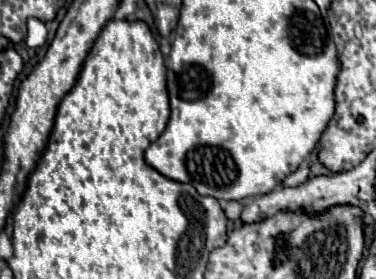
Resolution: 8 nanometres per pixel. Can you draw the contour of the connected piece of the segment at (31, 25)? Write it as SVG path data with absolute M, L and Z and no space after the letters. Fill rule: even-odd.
M28 19L28 37L26 37L26 45L30 49L38 49L46 43L46 27L40 19Z

